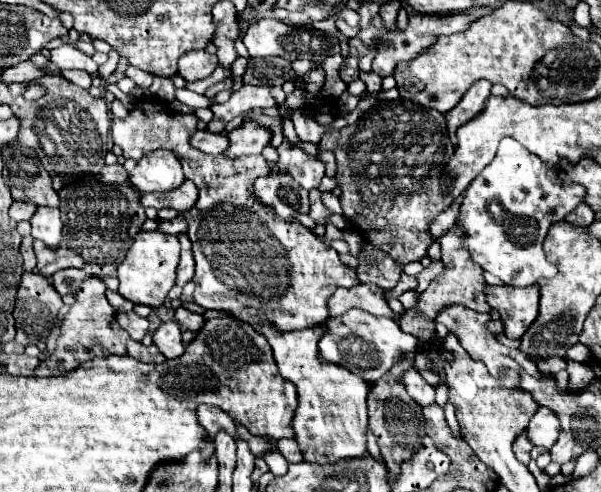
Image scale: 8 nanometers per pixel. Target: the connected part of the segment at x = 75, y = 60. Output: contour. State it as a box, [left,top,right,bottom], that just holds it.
[50,42,96,74]

